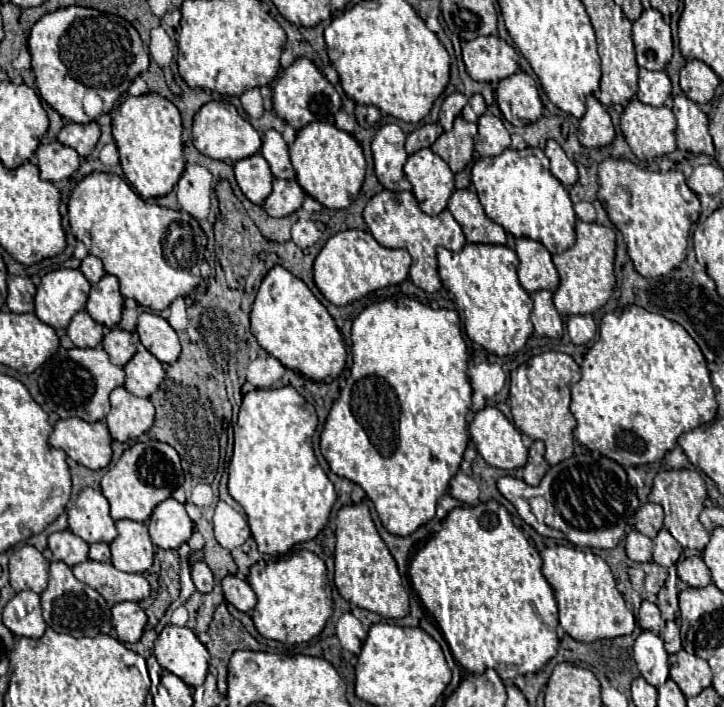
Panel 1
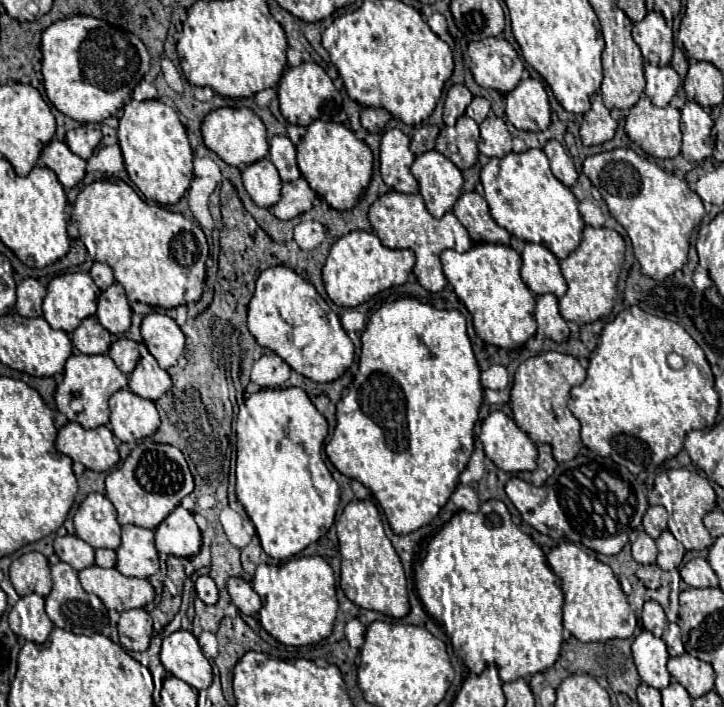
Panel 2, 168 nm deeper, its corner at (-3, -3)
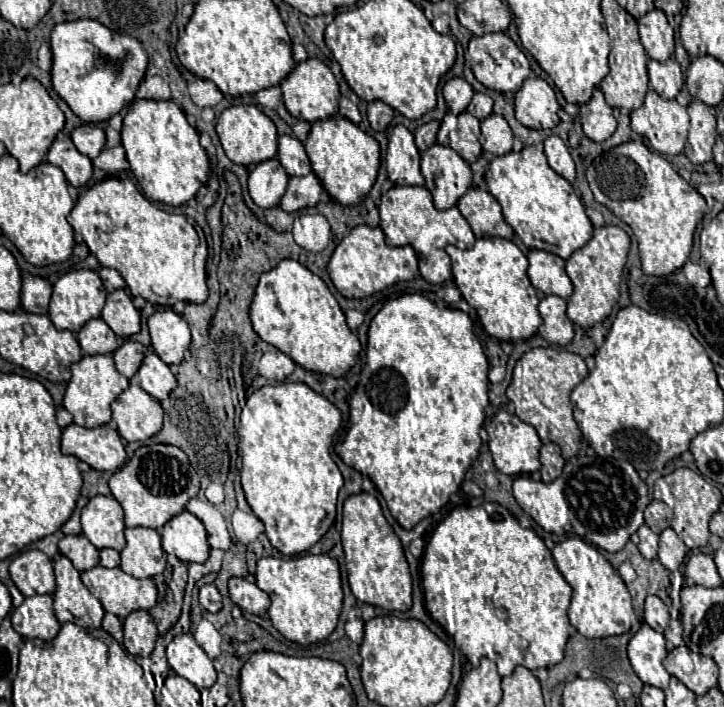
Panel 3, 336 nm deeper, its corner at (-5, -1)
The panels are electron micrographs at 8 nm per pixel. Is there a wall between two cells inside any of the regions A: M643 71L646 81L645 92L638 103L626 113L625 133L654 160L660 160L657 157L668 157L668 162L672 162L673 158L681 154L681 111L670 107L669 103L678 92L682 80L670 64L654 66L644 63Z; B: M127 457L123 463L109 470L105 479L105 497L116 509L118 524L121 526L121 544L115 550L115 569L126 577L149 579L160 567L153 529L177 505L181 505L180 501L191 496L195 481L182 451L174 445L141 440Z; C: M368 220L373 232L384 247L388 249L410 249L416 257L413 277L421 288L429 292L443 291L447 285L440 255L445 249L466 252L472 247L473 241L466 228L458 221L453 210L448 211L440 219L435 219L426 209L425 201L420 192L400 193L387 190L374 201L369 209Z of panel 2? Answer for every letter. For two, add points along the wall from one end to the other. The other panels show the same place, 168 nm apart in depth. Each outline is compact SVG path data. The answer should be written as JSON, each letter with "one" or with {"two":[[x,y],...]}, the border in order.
{"A":{"two":[[643,95],[658,106],[668,105]]},"B":{"two":[[121,526],[123,524],[137,524],[152,530]]},"C":"one"}

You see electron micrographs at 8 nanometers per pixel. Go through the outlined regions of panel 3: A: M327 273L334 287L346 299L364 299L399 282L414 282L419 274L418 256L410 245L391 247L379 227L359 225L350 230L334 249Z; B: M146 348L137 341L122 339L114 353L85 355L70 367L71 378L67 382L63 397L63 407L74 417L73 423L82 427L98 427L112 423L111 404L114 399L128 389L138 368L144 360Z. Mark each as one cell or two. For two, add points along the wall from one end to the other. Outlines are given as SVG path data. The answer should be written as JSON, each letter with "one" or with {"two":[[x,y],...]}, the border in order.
{"A":"one","B":{"two":[[111,353],[115,368],[129,381]]}}

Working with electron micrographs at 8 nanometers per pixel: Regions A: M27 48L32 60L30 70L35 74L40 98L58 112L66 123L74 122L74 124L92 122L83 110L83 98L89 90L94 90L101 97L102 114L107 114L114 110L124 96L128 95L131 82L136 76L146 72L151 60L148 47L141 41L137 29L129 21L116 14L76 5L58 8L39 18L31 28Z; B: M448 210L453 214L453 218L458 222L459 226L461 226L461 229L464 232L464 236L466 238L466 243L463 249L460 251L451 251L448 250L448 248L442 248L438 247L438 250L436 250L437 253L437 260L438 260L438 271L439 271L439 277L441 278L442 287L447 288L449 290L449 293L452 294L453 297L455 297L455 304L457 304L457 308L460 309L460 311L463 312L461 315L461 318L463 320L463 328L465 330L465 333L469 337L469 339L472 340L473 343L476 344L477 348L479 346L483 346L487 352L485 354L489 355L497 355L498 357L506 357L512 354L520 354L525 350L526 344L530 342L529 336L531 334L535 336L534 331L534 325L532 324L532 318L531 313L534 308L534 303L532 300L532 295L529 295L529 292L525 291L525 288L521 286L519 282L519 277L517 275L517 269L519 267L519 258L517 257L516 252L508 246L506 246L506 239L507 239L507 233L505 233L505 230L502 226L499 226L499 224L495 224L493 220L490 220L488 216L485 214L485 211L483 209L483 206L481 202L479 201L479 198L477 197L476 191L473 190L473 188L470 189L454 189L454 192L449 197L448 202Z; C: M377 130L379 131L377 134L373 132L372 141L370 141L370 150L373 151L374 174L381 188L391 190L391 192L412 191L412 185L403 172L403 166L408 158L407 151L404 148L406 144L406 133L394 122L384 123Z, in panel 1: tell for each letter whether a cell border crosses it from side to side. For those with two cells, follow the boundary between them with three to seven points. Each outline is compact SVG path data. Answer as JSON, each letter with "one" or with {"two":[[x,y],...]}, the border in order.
{"A":"one","B":{"two":[[466,243],[499,243],[504,245]]},"C":"one"}

